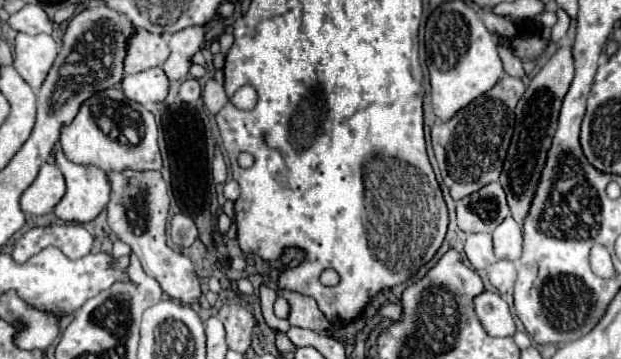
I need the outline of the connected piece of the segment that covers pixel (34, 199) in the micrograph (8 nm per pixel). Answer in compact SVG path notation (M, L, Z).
M43 163L37 179L23 191L21 209L29 215L47 215L65 195L65 179L55 163Z

